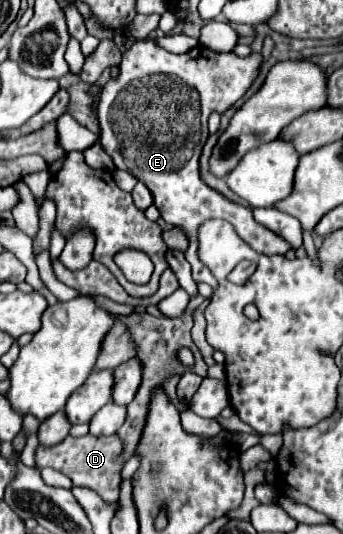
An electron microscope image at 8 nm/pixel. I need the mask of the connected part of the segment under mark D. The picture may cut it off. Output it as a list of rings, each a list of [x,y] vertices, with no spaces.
[[[86,434],[82,438],[74,438],[68,436],[66,440],[62,440],[56,446],[38,446],[36,448],[36,468],[54,468],[62,474],[66,474],[74,486],[86,486],[94,492],[98,492],[102,496],[104,502],[116,502],[120,496],[120,482],[122,482],[122,466],[124,460],[120,458],[124,450],[124,444],[120,440],[120,436],[92,436]]]

